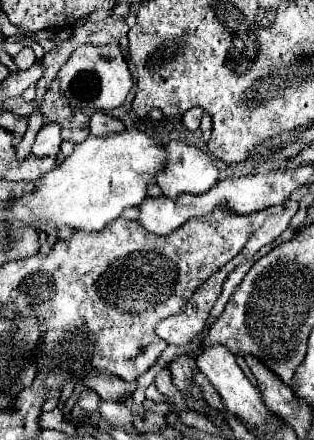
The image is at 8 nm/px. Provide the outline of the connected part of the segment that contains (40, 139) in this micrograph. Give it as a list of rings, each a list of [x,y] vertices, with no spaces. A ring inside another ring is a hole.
[[[55,122],[45,124],[35,138],[33,154],[35,156],[57,156],[59,144],[61,144],[61,126]]]

